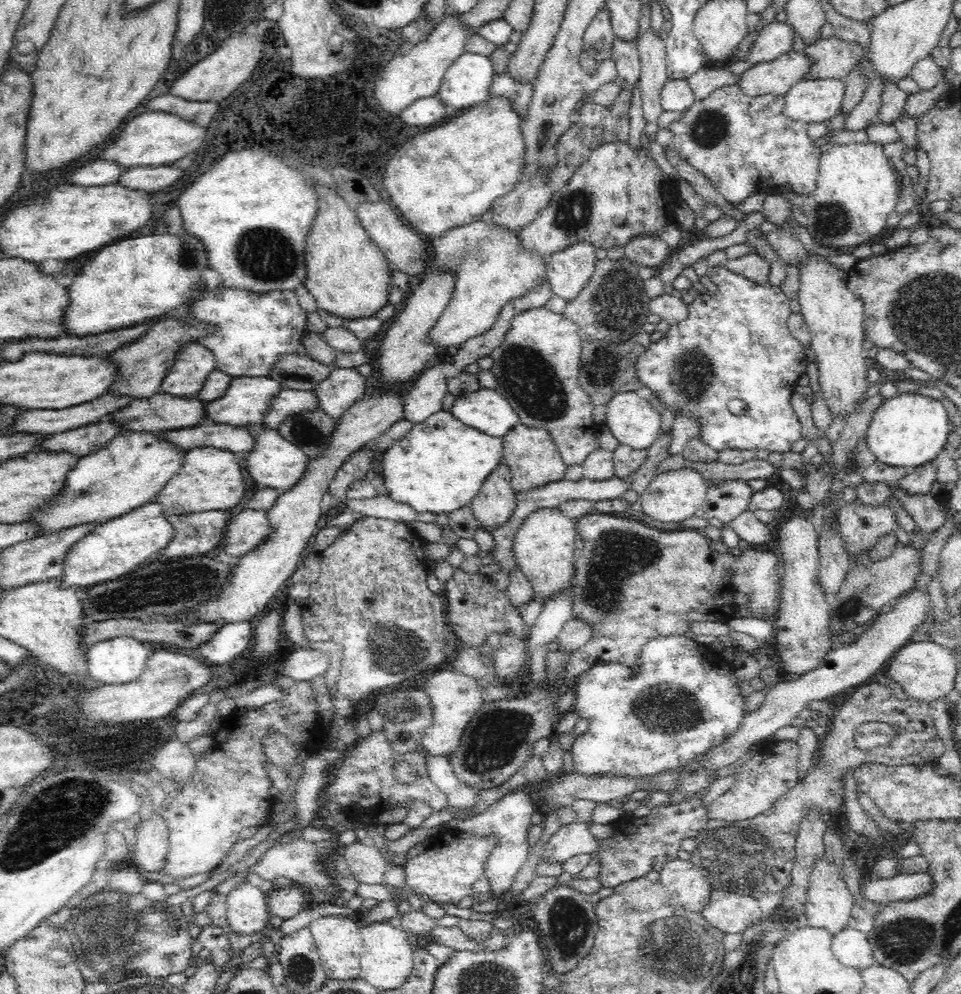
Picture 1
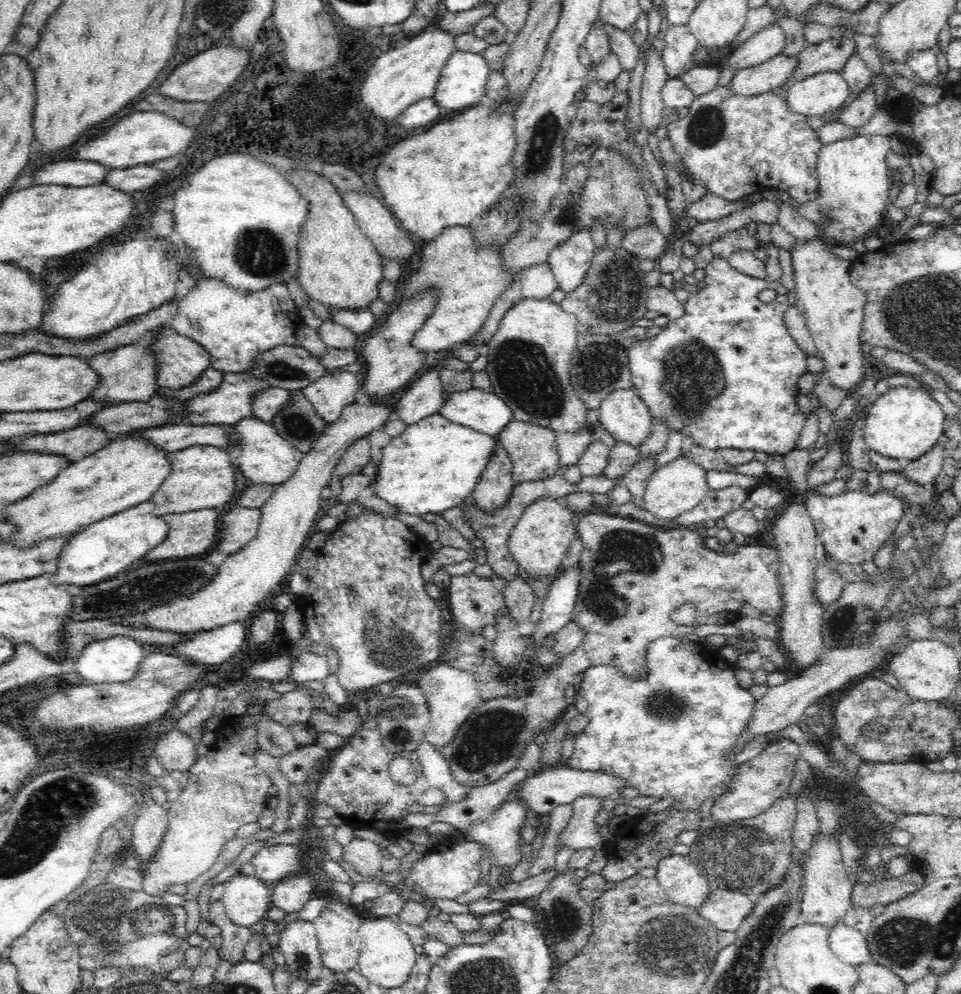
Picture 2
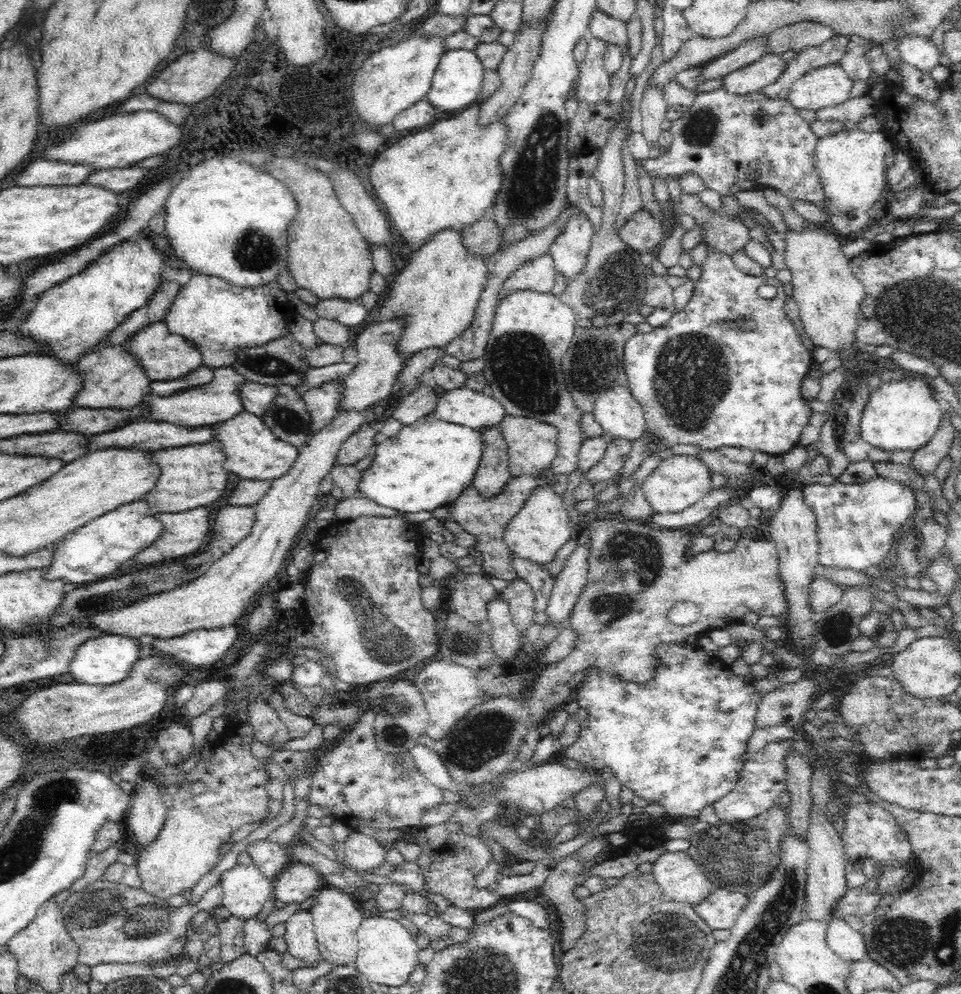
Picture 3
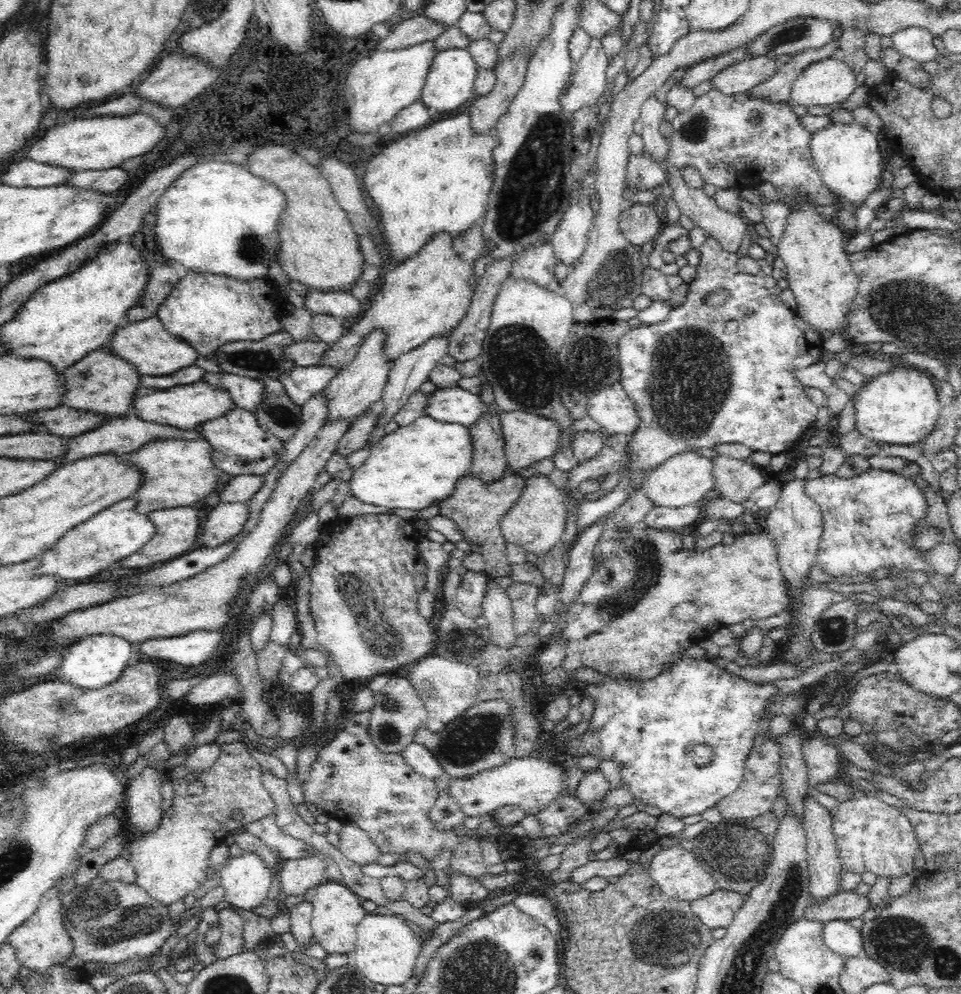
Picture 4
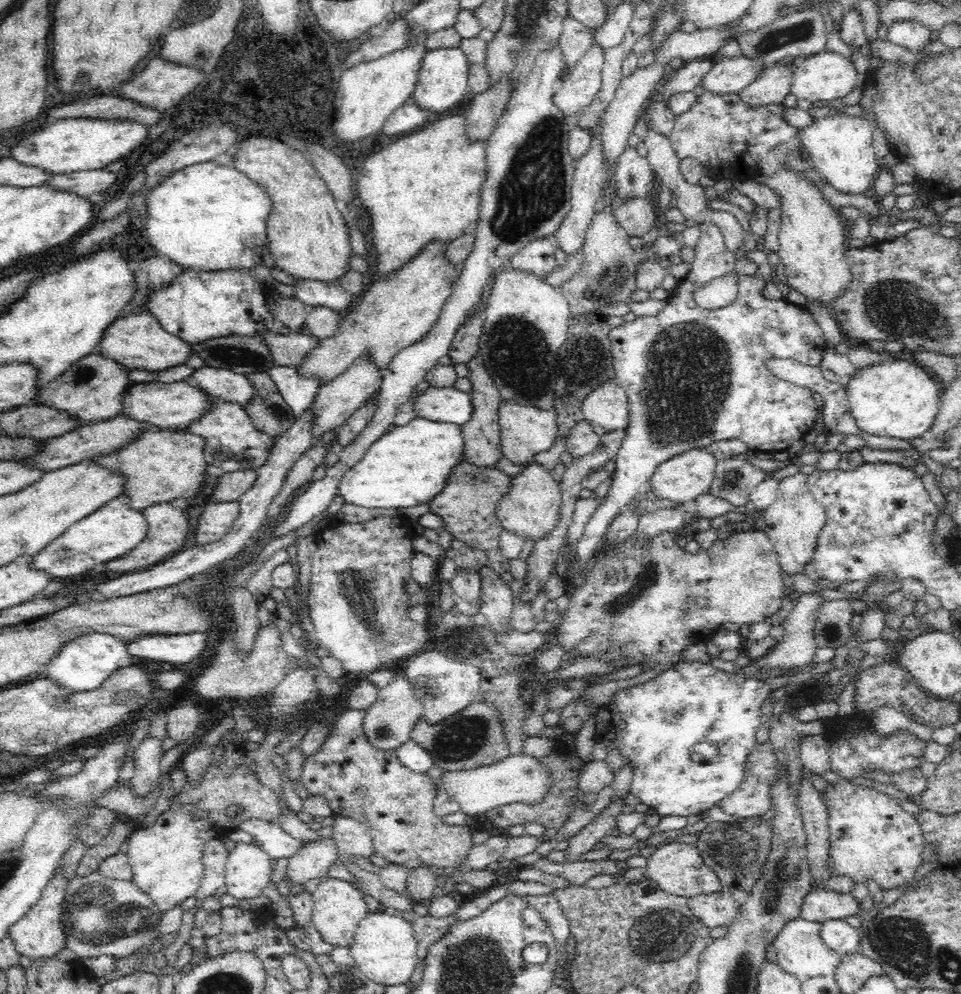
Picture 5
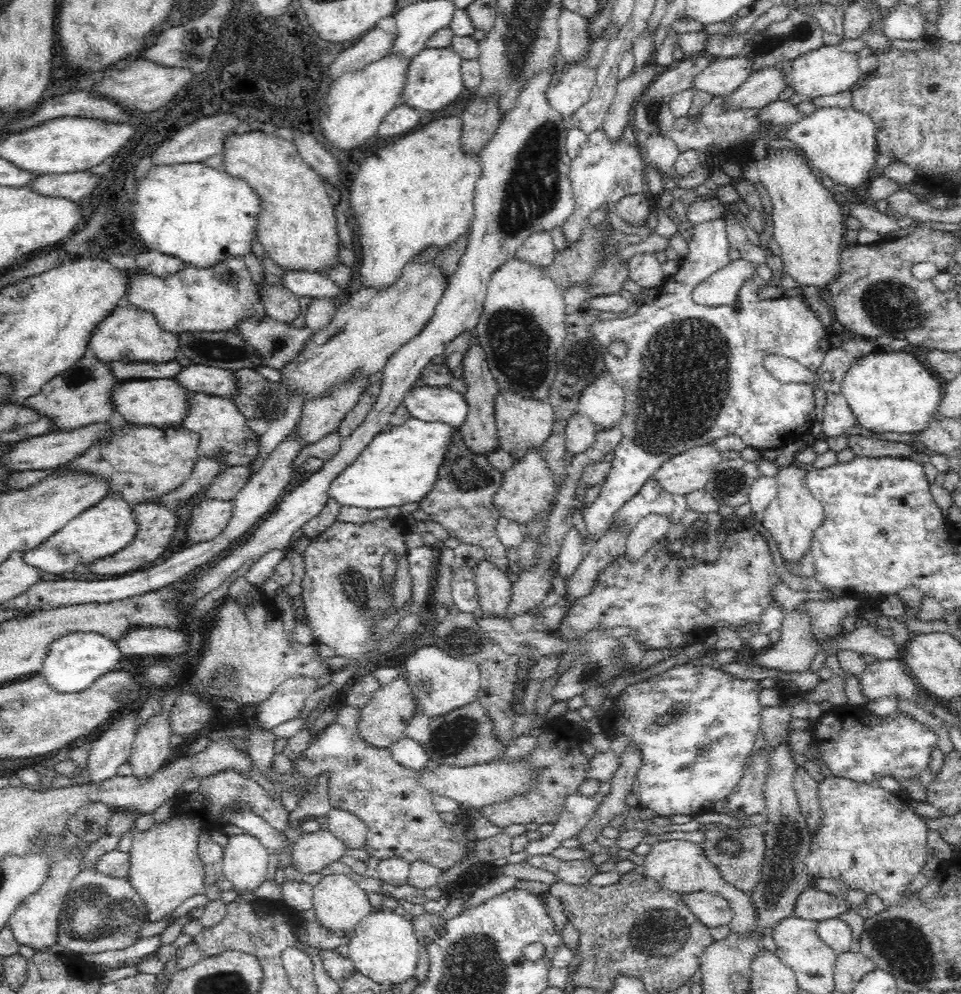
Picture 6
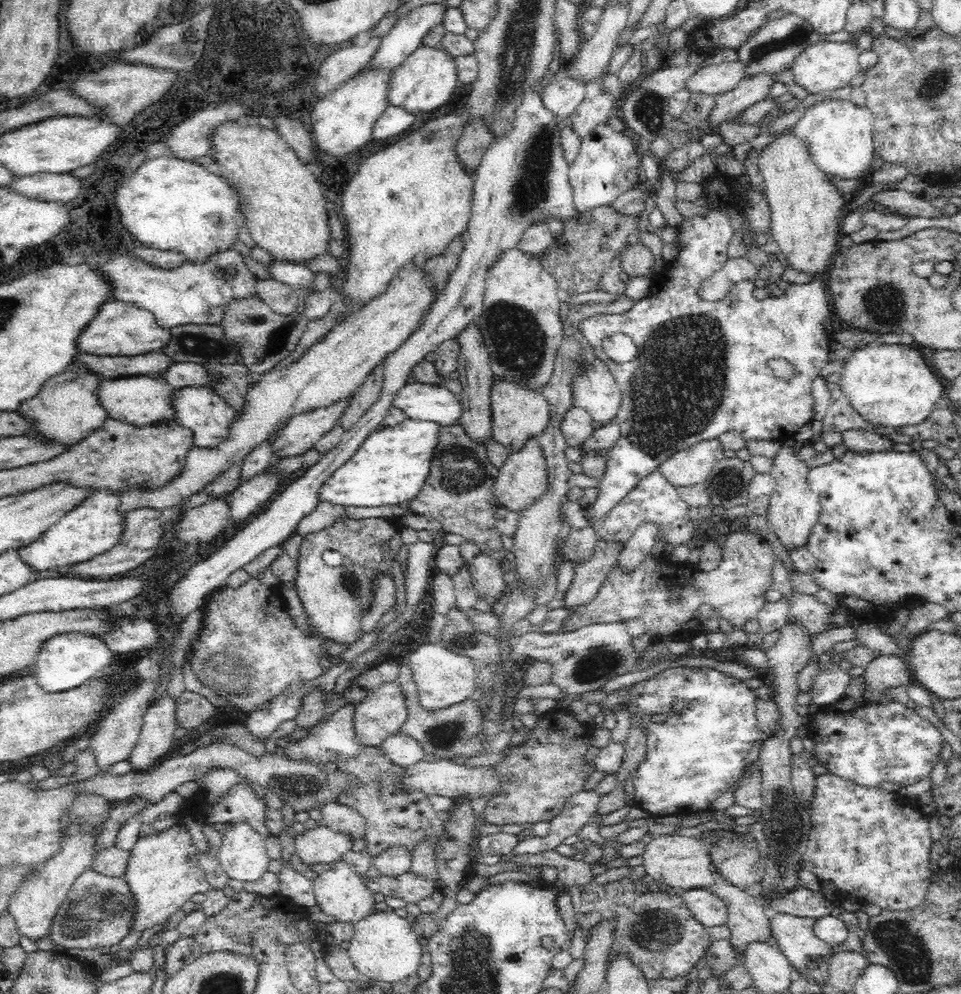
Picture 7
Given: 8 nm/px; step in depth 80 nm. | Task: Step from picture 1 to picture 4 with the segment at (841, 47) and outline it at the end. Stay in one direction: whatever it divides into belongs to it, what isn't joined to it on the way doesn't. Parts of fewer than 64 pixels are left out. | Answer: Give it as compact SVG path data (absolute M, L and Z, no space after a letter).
M830 40L822 48L800 52L800 54L793 55L789 62L778 63L776 72L772 73L767 81L754 85L748 93L752 98L758 100L787 102L791 96L791 87L794 80L807 66L823 58L839 56L840 54L840 44L834 42L834 40Z

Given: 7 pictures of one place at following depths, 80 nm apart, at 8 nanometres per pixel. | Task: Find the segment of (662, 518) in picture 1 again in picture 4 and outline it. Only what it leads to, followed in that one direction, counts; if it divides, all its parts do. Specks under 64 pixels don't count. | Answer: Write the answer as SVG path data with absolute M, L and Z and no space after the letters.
M686 451L658 464L646 480L639 485L645 489L648 498L656 507L682 508L706 500L714 493L715 478L711 458L700 456L694 451Z

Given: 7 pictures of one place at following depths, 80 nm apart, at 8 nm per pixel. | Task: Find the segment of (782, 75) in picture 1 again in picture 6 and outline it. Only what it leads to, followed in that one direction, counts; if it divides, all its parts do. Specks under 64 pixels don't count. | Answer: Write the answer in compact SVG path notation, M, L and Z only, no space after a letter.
M742 56L711 58L711 63L694 77L693 87L714 96L726 96L748 80L754 72L752 67L752 60Z

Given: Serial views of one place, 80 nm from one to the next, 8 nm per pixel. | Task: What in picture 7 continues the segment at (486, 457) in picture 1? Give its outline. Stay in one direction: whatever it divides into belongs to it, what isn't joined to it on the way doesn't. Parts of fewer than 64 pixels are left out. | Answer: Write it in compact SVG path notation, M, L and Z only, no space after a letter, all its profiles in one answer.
M407 418L393 427L382 427L371 432L358 450L325 480L318 492L318 499L344 507L364 508L414 500L430 472L440 427L435 422Z

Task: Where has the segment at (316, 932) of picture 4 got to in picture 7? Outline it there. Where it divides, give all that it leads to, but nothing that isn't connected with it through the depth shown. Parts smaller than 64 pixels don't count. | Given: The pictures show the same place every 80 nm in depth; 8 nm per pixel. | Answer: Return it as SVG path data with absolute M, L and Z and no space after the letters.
M343 859L335 860L330 870L320 872L313 880L313 891L316 895L316 905L324 914L332 916L338 922L358 922L374 912L373 892L368 889L363 875L352 870Z

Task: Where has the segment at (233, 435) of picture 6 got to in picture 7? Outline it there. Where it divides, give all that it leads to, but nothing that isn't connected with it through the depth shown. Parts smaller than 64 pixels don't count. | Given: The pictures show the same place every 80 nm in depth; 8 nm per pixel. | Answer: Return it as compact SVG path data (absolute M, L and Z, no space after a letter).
M189 386L173 390L175 421L193 432L195 445L200 448L214 448L229 436L229 424L238 414L220 395L208 387Z

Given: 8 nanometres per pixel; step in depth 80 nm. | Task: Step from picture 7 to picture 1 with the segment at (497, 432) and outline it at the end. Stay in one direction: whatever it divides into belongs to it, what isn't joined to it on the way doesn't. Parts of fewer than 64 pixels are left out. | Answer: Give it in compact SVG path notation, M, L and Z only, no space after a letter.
M518 423L503 436L502 444L502 460L510 467L511 485L515 494L528 492L528 490L540 488L543 484L550 484L564 478L567 466L564 464L548 429Z

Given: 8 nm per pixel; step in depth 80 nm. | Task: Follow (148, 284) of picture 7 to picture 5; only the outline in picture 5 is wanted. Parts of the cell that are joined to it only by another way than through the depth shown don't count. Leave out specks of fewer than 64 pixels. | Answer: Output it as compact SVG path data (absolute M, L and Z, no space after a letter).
M185 269L168 286L146 292L145 310L151 312L161 327L188 344L202 344L220 336L251 336L274 326L264 292L268 286L253 280L244 270L220 272Z

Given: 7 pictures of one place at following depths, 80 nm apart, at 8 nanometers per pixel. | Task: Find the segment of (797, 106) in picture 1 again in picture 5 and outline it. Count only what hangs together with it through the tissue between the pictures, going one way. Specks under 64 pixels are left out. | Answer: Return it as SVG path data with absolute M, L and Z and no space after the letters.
M824 50L799 60L791 78L791 92L797 99L807 100L808 103L826 104L829 100L850 94L862 82L850 56Z

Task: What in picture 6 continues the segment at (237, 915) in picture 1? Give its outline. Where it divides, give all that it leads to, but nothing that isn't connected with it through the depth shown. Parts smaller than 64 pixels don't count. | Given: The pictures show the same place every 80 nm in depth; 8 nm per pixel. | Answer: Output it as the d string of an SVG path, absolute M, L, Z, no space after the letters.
M238 834L228 837L228 845L223 848L224 878L232 883L232 890L254 890L268 878L268 849L250 834Z

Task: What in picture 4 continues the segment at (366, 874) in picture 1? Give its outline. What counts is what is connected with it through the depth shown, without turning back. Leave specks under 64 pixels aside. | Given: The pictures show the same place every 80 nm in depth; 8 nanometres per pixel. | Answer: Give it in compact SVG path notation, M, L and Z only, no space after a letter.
M352 822L342 823L342 830L338 832L340 852L356 865L377 863L381 855L380 849L368 837L368 834Z

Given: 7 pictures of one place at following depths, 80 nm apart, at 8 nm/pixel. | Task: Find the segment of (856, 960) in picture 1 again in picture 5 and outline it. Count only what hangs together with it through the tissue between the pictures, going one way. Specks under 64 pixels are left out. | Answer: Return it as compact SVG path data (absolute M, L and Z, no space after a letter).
M826 920L821 923L821 939L838 956L856 953L861 942L861 932L842 920Z

